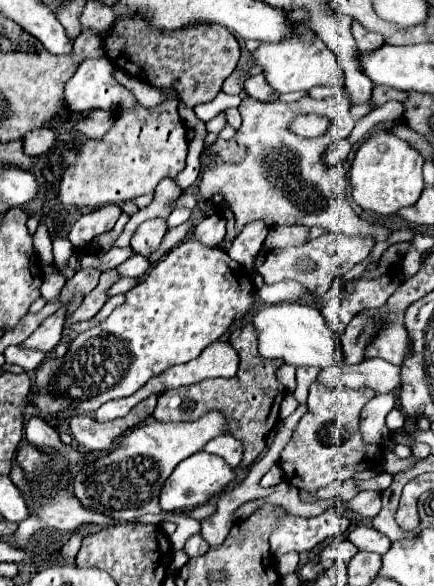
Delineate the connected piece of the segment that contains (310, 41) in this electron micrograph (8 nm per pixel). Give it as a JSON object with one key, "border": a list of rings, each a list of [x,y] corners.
{"border":[[[307,16],[301,18],[303,34],[295,36],[293,40],[283,40],[279,44],[261,44],[255,52],[255,64],[259,64],[267,76],[271,88],[279,94],[285,92],[309,92],[313,86],[343,86],[345,72],[341,70],[337,56],[307,28]]]}

